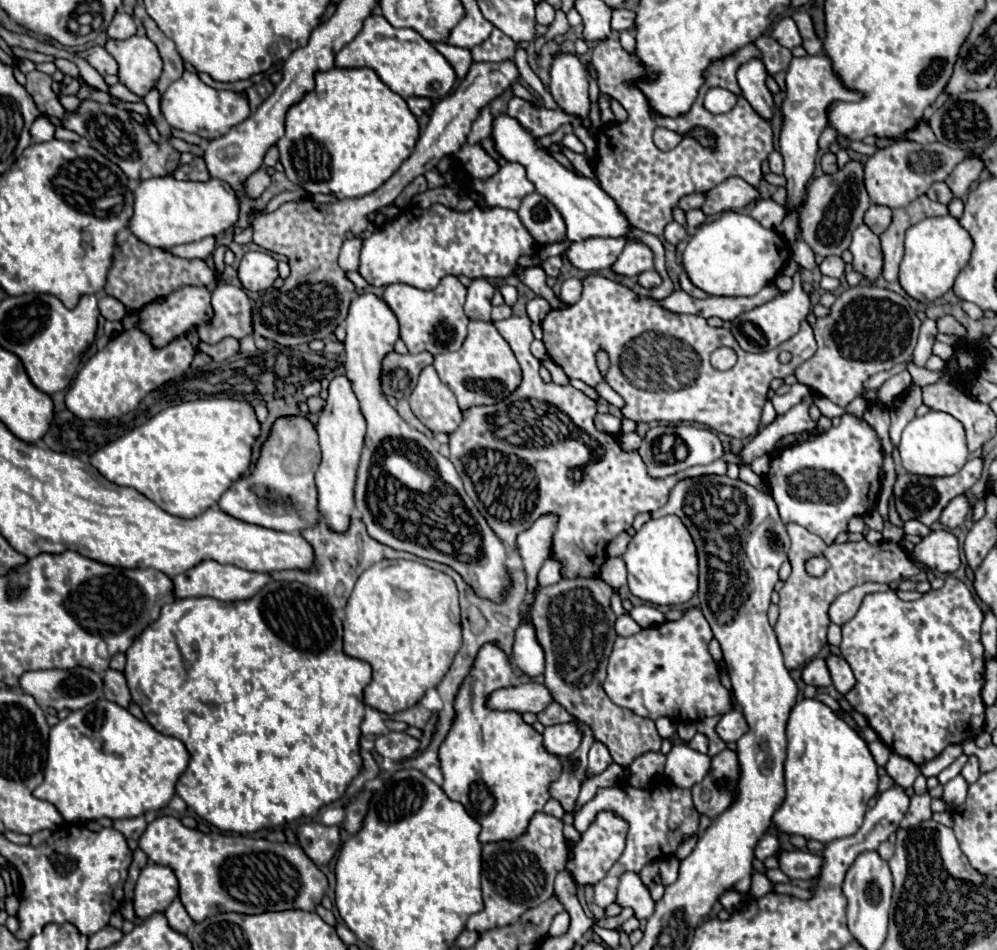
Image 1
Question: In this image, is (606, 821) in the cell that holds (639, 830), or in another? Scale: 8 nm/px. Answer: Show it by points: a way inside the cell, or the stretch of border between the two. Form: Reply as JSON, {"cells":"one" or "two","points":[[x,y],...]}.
{"cells":"two","points":[[588,829],[588,826],[594,821],[598,812],[616,812],[617,815],[621,816],[621,819],[627,820],[629,824],[625,847]]}

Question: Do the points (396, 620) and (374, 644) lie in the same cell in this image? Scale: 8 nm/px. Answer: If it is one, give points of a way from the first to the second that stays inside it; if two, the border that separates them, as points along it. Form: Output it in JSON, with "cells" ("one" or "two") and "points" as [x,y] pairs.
{"cells":"one","points":[[386,636]]}

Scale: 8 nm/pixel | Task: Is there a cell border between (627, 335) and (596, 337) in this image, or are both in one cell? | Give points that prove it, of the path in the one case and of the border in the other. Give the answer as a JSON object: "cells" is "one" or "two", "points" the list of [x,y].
{"cells":"one","points":[[611,335]]}

